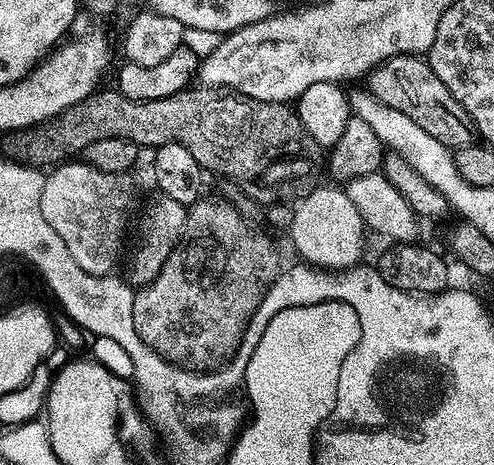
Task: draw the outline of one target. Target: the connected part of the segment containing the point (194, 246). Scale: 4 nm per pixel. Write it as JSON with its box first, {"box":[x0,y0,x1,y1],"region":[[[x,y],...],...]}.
{"box":[131,198,281,368],"region":[[[200,198],[190,205],[185,212],[185,227],[181,232],[181,239],[172,248],[167,259],[162,261],[158,267],[157,273],[151,278],[151,284],[136,291],[133,295],[133,310],[131,311],[133,318],[133,326],[136,327],[137,334],[141,336],[141,341],[145,342],[162,360],[167,360],[171,364],[181,367],[183,364],[191,364],[191,368],[215,368],[215,364],[219,364],[219,360],[225,360],[230,363],[232,358],[237,354],[237,350],[243,346],[245,338],[245,330],[253,314],[257,314],[257,310],[261,306],[261,302],[265,298],[265,294],[275,285],[275,280],[281,271],[279,265],[279,252],[275,249],[274,244],[261,232],[255,228],[250,228],[243,221],[238,210],[229,204],[221,204],[217,200],[207,200],[208,198]]]}

